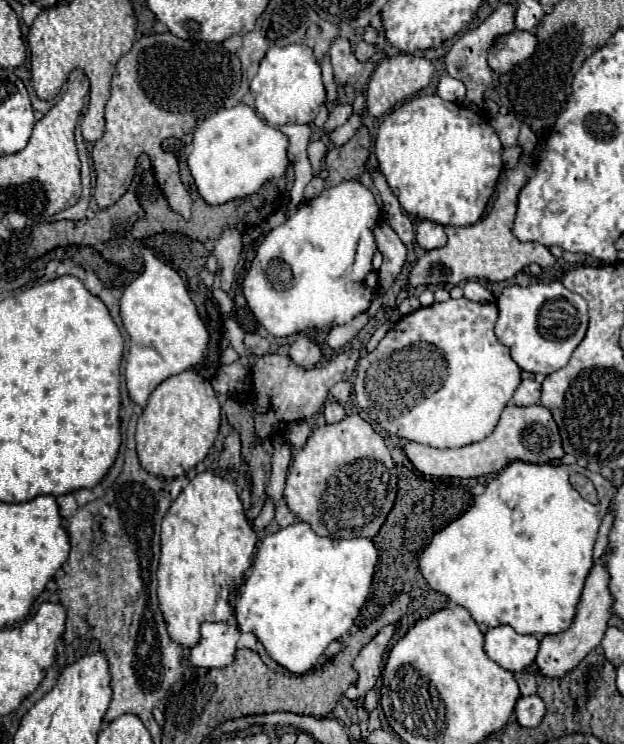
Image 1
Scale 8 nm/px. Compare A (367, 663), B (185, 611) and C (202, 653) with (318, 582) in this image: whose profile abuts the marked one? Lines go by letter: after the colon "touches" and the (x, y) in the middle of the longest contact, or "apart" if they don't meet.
A: apart
B: touches (238, 587)
C: touches (238, 626)

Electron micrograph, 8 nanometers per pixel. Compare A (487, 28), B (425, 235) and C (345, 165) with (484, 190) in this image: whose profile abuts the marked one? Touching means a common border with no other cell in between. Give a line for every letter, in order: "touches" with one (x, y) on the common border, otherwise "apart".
A: touches (471, 108)
B: touches (432, 221)
C: touches (372, 145)

